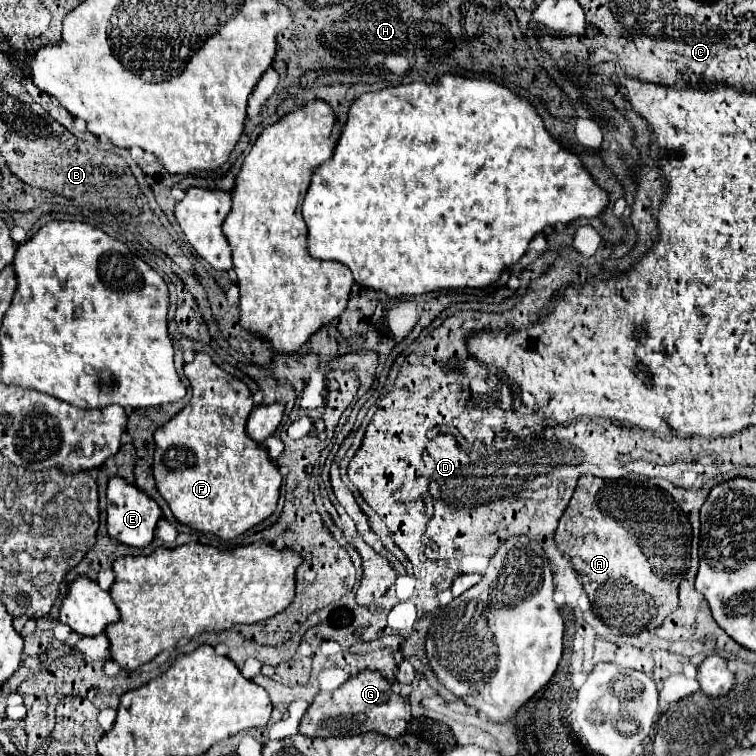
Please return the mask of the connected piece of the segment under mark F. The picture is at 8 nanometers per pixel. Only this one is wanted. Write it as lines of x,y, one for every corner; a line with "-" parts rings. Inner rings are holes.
197,353
191,363
185,363
185,375
193,387
191,401
169,423
155,431
155,483
179,523
203,533
213,533
221,539
235,539
275,511
281,489
281,473
275,461
269,459
267,449
245,433
247,417
253,409
253,395
247,385
221,371
205,353

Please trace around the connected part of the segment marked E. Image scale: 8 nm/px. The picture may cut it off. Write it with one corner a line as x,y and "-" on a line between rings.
121,477
109,479
107,487
107,531
111,539
117,539
129,547
147,547
155,537
155,525
161,519
161,507
141,489
127,483

